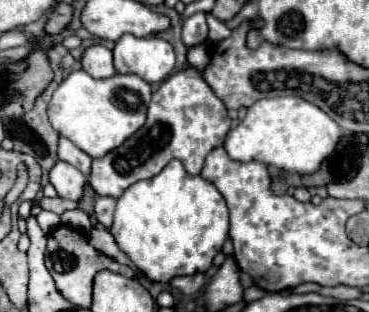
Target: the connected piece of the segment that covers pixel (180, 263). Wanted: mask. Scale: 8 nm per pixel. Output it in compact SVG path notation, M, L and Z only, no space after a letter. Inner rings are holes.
M172 160L160 174L150 180L136 182L116 202L114 222L110 226L118 248L154 282L170 282L174 276L190 276L206 272L214 256L228 238L228 208L218 188L202 176L188 176L180 160Z

